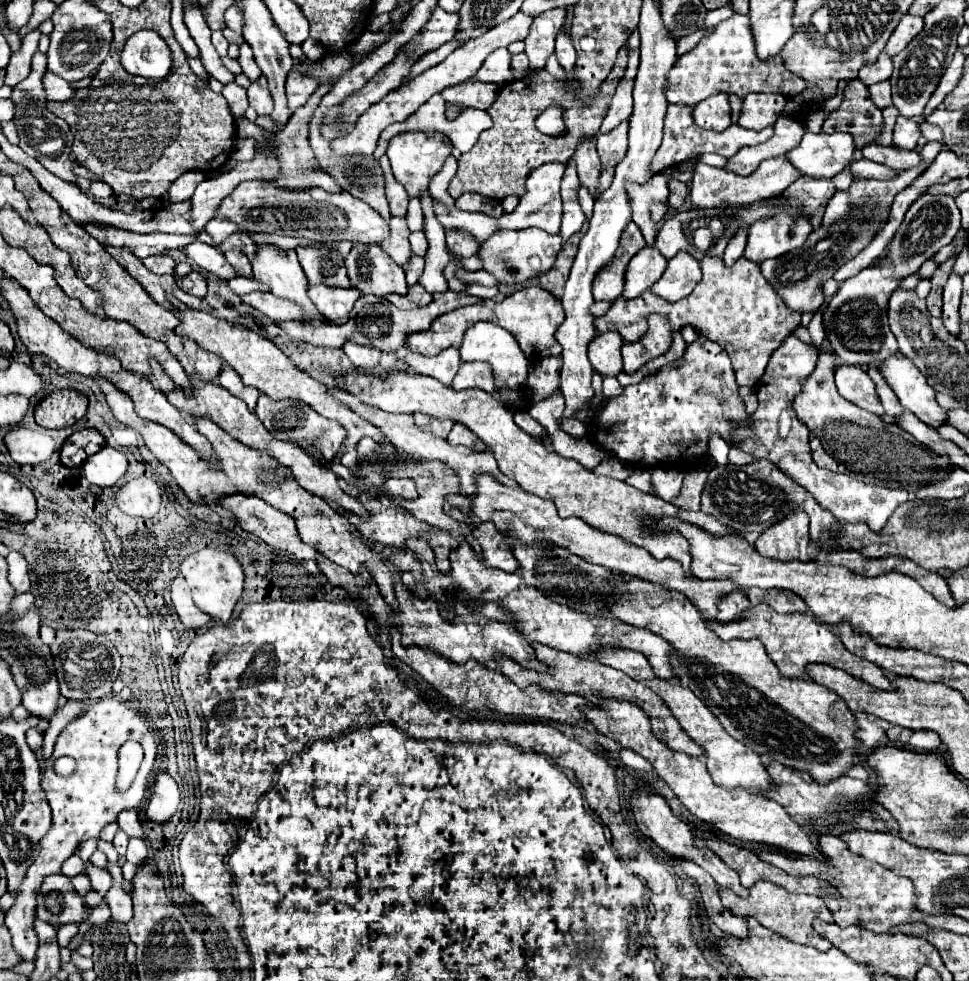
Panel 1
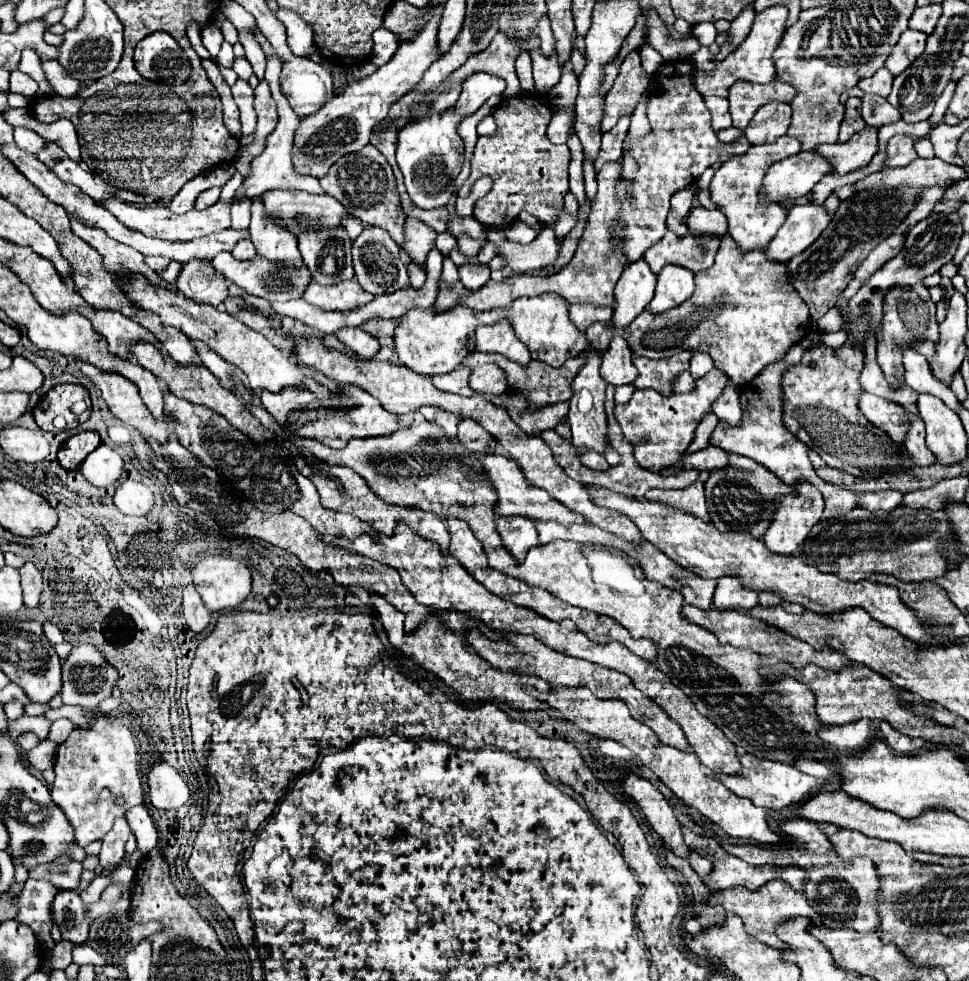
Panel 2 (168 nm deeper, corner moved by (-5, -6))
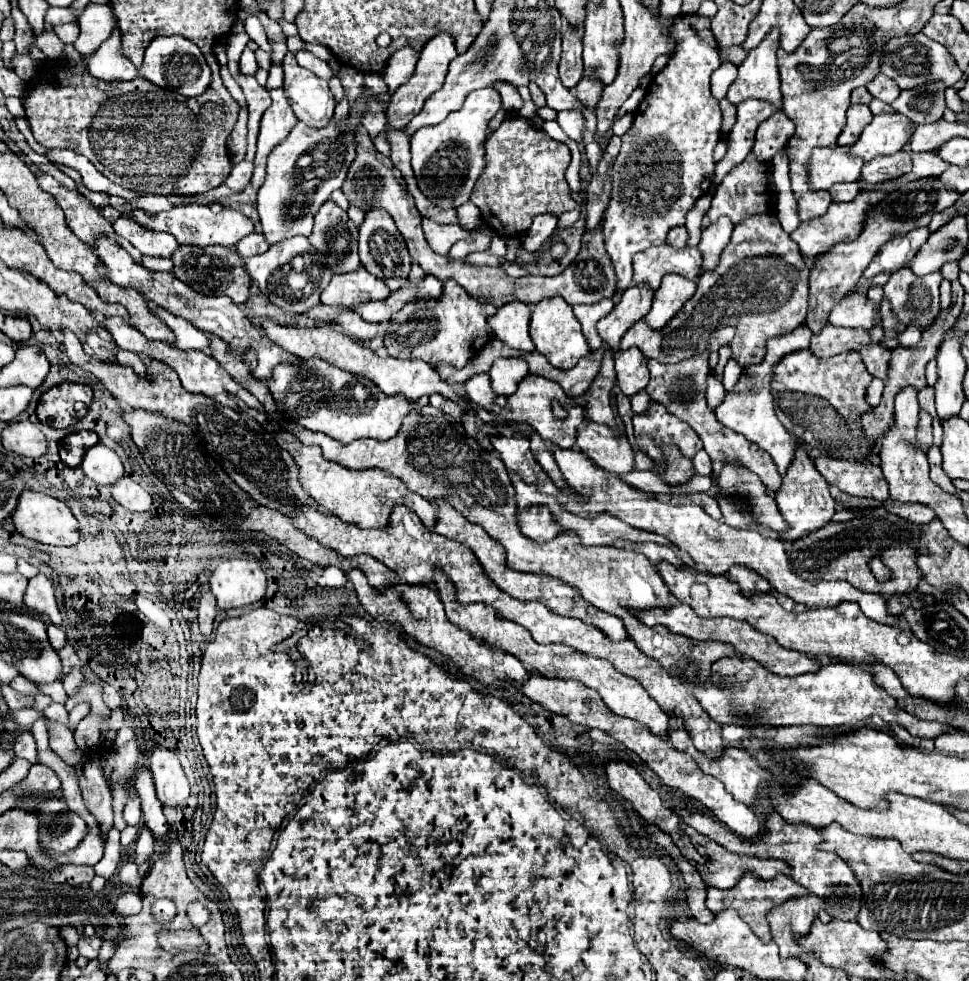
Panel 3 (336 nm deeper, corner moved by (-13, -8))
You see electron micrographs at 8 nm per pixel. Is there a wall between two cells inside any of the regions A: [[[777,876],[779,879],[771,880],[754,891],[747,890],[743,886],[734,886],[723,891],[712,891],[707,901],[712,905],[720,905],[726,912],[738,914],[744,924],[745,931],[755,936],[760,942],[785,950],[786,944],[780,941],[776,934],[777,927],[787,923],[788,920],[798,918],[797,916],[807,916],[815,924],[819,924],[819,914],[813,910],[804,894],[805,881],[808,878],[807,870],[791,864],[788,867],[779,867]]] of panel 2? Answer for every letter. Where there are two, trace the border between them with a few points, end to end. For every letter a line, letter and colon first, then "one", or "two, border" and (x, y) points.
A: two, border (779, 879), (782, 879), (796, 890), (803, 892)

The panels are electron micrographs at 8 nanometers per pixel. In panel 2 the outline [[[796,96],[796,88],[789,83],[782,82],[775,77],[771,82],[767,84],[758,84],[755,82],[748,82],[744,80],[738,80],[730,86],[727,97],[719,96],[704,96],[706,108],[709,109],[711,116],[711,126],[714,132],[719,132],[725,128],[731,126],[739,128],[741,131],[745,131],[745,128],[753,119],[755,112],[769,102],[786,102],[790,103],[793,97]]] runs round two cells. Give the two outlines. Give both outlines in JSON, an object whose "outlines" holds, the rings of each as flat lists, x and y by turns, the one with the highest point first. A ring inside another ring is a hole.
{"outlines":[[[777,77,767,84,738,80,730,86,727,96,732,126,744,132,763,105,773,101,790,103,795,96,796,88]],[[704,96,706,108,711,116,711,126,714,132,719,132,732,126,732,116,730,116,730,102,727,97]]]}

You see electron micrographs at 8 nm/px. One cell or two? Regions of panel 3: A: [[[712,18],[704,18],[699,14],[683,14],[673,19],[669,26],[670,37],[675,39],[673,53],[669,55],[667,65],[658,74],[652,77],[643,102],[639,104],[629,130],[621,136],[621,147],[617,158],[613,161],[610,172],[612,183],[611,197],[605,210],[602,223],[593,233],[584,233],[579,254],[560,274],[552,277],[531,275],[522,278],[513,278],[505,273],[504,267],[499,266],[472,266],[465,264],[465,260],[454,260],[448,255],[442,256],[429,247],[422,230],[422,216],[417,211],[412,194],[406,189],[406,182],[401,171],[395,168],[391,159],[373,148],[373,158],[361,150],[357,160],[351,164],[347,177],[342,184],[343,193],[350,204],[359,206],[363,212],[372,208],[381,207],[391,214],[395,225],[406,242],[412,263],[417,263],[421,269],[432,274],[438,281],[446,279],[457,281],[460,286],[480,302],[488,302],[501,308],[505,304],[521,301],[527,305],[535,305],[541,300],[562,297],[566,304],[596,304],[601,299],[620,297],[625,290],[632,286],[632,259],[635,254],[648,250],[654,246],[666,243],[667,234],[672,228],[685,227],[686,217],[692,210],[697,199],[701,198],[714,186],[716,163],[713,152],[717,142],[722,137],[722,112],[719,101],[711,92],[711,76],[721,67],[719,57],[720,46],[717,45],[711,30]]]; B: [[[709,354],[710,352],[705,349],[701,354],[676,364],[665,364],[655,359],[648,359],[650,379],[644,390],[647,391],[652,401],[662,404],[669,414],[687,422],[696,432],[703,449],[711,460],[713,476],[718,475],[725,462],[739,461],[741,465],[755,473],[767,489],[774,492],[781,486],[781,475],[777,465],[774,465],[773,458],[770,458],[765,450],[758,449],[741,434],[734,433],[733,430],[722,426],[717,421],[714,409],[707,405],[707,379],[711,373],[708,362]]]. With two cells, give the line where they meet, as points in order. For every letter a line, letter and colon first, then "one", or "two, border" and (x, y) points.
A: two, border (601, 224), (604, 252), (616, 277), (613, 294), (615, 298)
B: one

